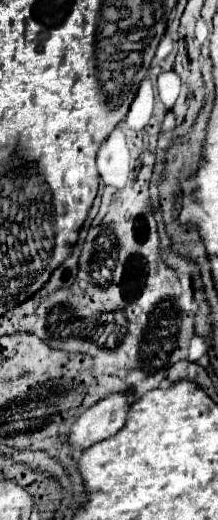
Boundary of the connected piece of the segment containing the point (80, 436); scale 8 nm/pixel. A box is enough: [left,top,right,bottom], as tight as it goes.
[69,391,133,449]

